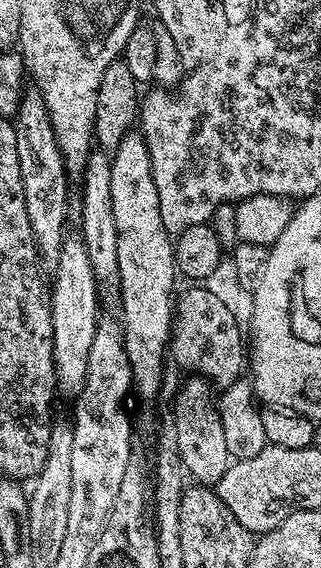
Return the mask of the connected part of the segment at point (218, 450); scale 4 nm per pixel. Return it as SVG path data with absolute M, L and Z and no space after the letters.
M191 374L182 381L175 396L181 462L184 464L186 475L199 486L218 485L225 470L233 463L224 439L222 416L217 407L216 397L211 397L211 390L213 391L212 385L204 377Z

